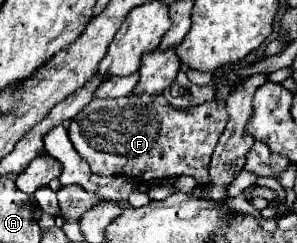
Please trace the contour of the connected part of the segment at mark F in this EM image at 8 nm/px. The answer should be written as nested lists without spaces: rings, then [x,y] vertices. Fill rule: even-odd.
[[[132,94],[92,100],[88,108],[80,110],[78,116],[72,118],[68,134],[76,152],[86,158],[90,170],[98,176],[124,174],[140,182],[154,182],[186,174],[200,186],[206,186],[210,182],[210,156],[226,128],[226,122],[228,112],[220,100],[180,110],[170,106],[162,94]],[[104,122],[114,122],[116,126],[104,126]]]

